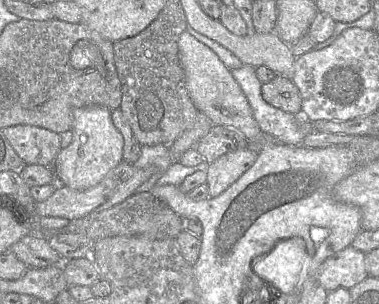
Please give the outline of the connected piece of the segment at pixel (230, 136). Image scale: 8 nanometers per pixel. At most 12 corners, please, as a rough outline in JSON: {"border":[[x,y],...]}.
{"border":[[213,125],[195,149],[208,164],[249,147],[243,134]]}

